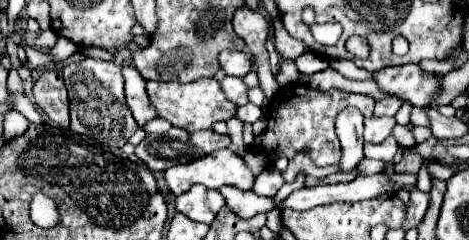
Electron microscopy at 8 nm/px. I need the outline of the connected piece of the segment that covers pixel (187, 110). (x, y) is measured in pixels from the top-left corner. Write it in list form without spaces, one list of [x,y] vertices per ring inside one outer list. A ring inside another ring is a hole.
[[[199,79],[193,83],[159,83],[147,81],[147,93],[153,107],[159,111],[159,117],[167,119],[173,127],[181,127],[189,133],[211,129],[217,121],[227,121],[237,115],[237,105],[233,105],[217,79]]]

